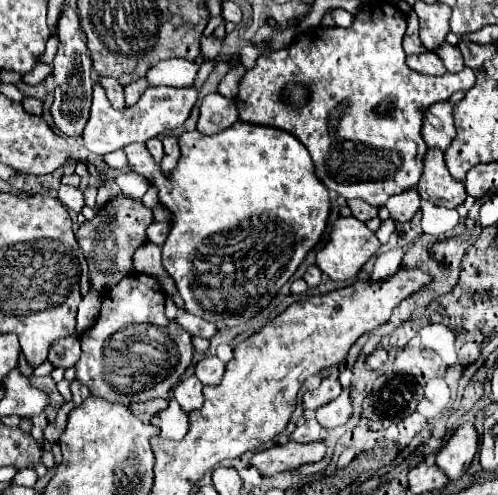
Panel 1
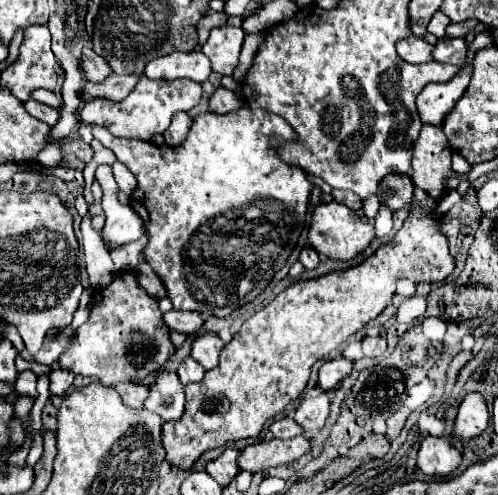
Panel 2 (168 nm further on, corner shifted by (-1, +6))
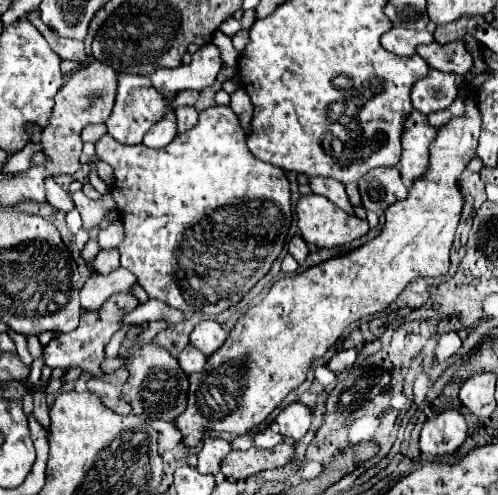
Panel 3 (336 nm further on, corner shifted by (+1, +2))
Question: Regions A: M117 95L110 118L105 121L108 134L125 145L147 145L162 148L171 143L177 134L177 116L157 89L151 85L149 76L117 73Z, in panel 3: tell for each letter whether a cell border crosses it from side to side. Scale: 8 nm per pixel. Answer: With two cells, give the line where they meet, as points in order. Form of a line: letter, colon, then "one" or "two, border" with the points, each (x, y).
A: two, border (169, 110), (143, 135), (143, 143)

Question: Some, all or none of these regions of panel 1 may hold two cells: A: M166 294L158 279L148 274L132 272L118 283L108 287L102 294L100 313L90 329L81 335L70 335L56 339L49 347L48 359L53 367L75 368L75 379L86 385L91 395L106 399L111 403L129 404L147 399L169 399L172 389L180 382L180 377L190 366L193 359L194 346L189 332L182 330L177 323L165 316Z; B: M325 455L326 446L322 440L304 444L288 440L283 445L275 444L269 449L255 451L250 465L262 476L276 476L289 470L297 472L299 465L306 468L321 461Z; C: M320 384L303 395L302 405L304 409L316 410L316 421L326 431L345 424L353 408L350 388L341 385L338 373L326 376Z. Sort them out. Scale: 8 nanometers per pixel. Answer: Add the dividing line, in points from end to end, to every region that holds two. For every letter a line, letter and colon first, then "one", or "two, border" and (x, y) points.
A: two, border (80, 335), (79, 345), (81, 351), (74, 366)
B: one
C: two, border (344, 387), (337, 396), (319, 406), (316, 410)

